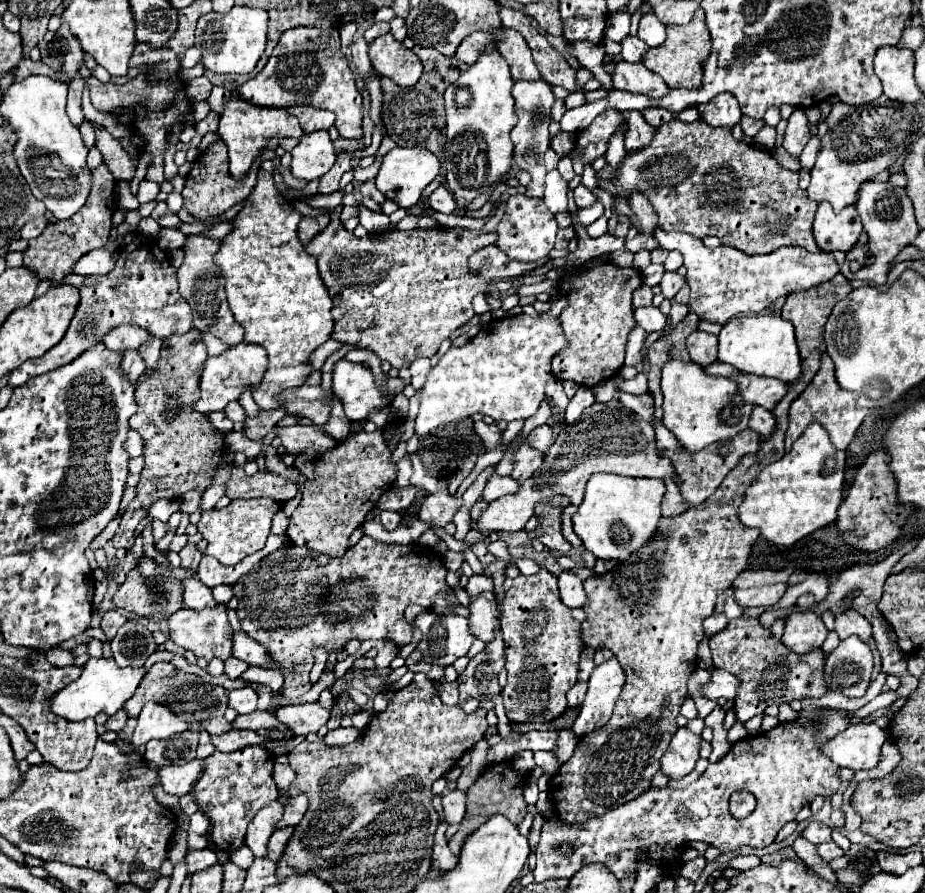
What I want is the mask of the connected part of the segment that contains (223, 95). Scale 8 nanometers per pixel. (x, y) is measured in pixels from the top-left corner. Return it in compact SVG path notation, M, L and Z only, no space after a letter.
M214 87L212 89L212 93L210 93L210 97L206 99L210 105L212 105L212 111L214 113L220 113L220 109L222 109L222 103L226 101L226 99L230 99L230 91L228 89L224 89L224 87Z

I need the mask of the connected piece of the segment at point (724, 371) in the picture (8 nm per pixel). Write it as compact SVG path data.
M710 363L704 367L706 373L710 375L722 375L728 377L732 381L736 381L738 385L738 395L746 401L746 403L754 403L754 405L762 405L766 409L772 409L774 403L778 403L778 399L782 399L782 395L786 393L786 383L772 379L772 377L758 377L758 375L750 375L750 373L742 373L732 369L730 365L724 363Z

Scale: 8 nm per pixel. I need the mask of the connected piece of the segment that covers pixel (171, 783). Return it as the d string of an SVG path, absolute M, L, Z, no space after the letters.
M194 759L186 765L160 767L158 779L160 779L160 785L166 793L180 797L180 795L186 795L192 791L192 785L198 781L200 771L202 771L202 763Z

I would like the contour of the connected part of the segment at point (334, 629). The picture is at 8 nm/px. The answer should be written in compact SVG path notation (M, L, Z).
M364 535L340 559L322 557L316 551L294 545L282 551L274 551L272 555L262 559L234 585L234 595L238 597L236 613L242 629L260 645L264 645L268 655L280 665L280 672L284 675L282 695L296 699L310 689L309 674L314 665L316 647L326 647L330 653L340 653L352 639L390 639L398 645L408 645L412 641L412 629L404 619L404 609L408 605L416 603L422 607L432 607L434 595L438 591L448 591L450 601L458 603L444 577L446 567L442 559L430 547L422 545L420 549L416 545L388 545Z

